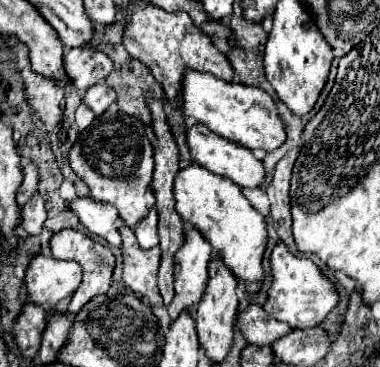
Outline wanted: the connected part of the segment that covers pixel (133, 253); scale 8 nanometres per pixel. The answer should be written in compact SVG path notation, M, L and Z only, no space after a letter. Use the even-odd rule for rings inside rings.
M122 226L122 258L124 258L124 272L122 282L136 294L144 296L150 304L162 304L162 296L156 284L156 272L160 266L160 248L144 250L140 248L132 228Z

